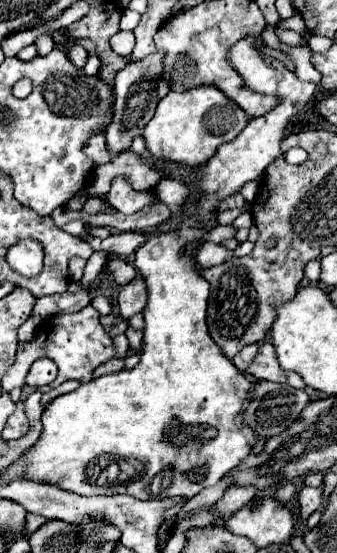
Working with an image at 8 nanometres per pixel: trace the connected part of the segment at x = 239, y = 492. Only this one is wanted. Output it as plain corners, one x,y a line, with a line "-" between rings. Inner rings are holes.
250,485
250,487
230,487
226,491
226,495
216,503
216,511
224,517
230,517
236,509
244,507
250,499
254,499
256,493
258,493
258,489
254,485

